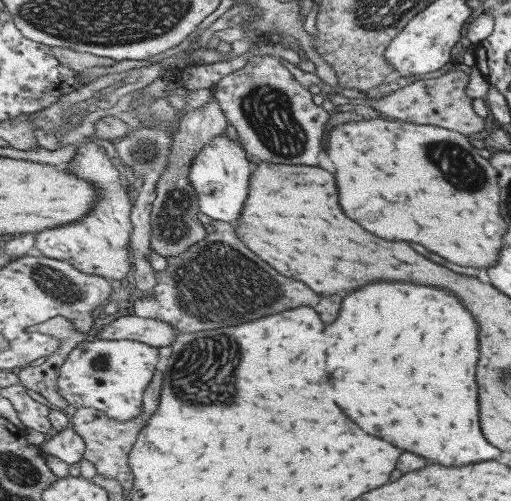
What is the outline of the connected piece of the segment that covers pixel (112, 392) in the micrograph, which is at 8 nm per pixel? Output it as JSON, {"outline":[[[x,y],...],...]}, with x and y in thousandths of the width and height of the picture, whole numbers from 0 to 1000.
{"outline":[[[260,679],[162,681],[139,701],[127,729],[115,737],[115,782],[147,814],[186,814],[229,840],[256,840],[280,824],[280,784],[307,743],[315,705],[303,691]]]}

